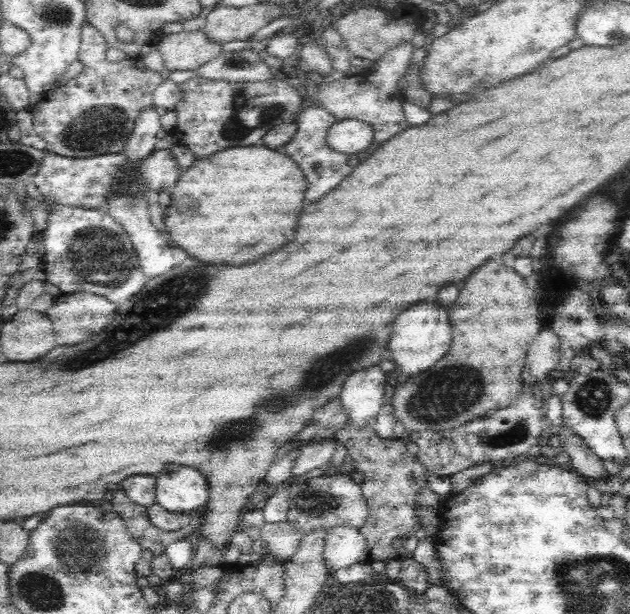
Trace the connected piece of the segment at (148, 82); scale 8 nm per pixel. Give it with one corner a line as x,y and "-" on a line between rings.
85,23
80,32
80,46
77,54
77,60
83,65
81,72
74,79
69,79
69,82
64,84
63,88
57,88
57,90
45,94
34,107
30,108
30,113
34,120
34,132
46,143
47,151
68,158
88,158
100,156
101,154
124,152
129,135
134,130
134,122
137,120
140,110
152,105
153,92
163,80
161,73
145,67
139,57
127,57
119,62
109,61
106,57
108,47
106,38
94,26

